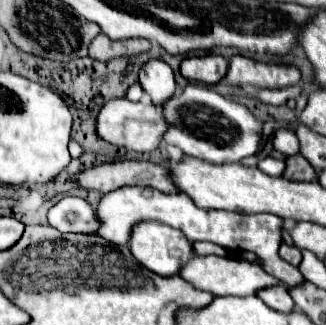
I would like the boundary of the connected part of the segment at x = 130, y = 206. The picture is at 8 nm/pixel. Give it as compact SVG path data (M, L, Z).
M124 186L120 190L108 192L102 196L96 216L100 220L100 230L92 232L112 244L126 244L130 240L130 230L140 220L160 220L176 230L180 230L190 242L206 240L214 242L222 248L234 250L248 250L254 252L260 258L260 264L268 274L282 280L282 286L286 290L292 290L304 282L288 282L298 276L298 270L294 266L272 266L272 260L278 260L278 248L282 240L282 224L284 220L274 214L238 214L238 212L226 212L226 210L204 210L198 208L192 198L184 192L176 194L164 194L154 188L142 188L142 186Z

